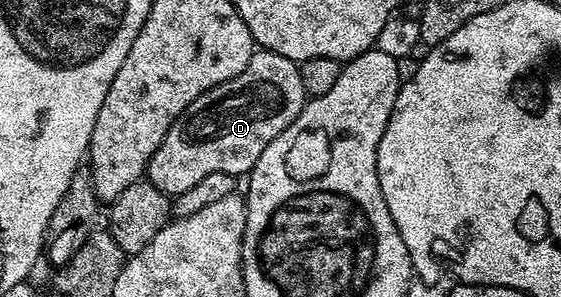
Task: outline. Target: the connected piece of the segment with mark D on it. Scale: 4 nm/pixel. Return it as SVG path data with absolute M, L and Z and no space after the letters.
M255 51L236 78L217 84L212 90L200 94L192 106L172 122L160 150L152 154L146 168L145 179L156 190L168 197L184 194L208 174L232 174L237 177L250 173L260 154L300 114L307 102L300 67L284 54Z

